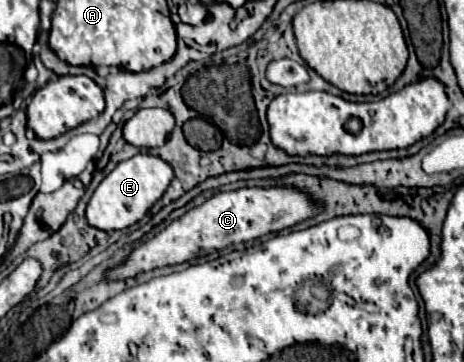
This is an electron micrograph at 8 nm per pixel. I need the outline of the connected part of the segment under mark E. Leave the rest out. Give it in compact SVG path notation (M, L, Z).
M139 153L127 161L121 161L95 189L87 203L87 223L101 231L127 229L141 221L145 213L161 199L173 179L173 169L159 157Z

